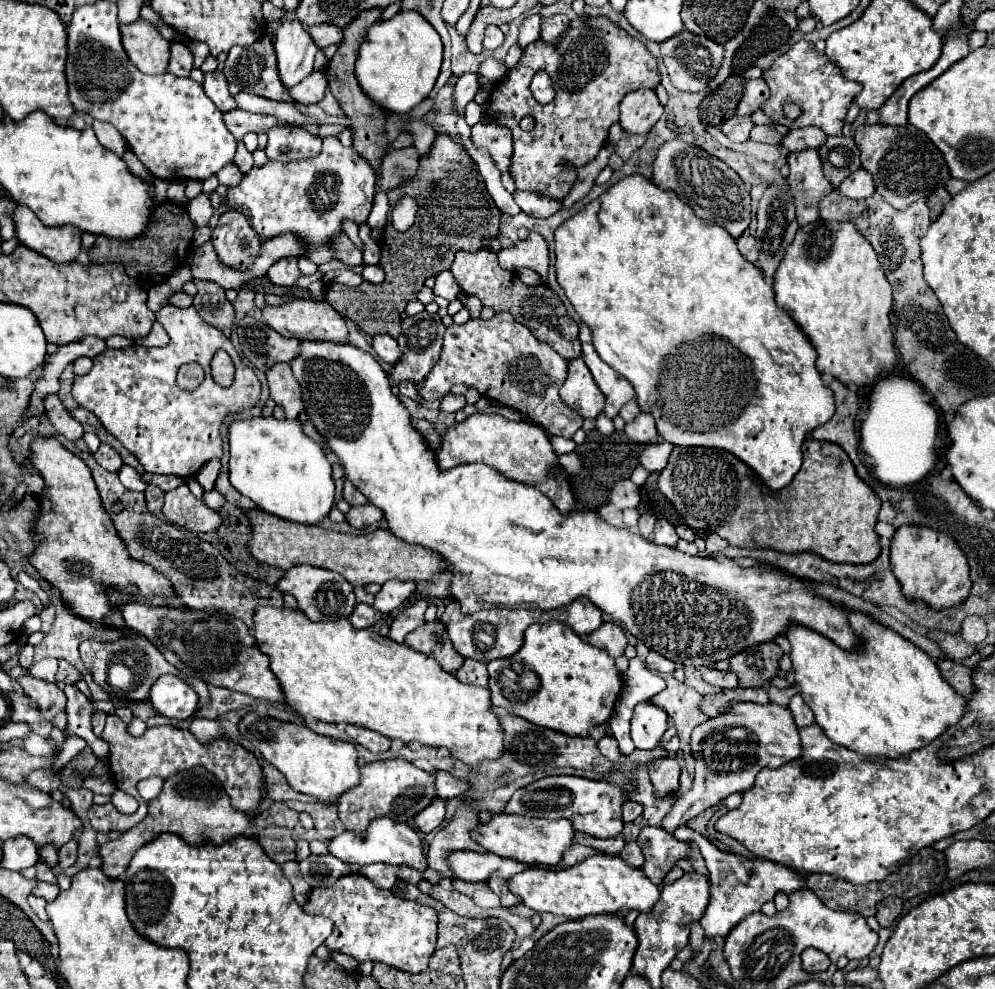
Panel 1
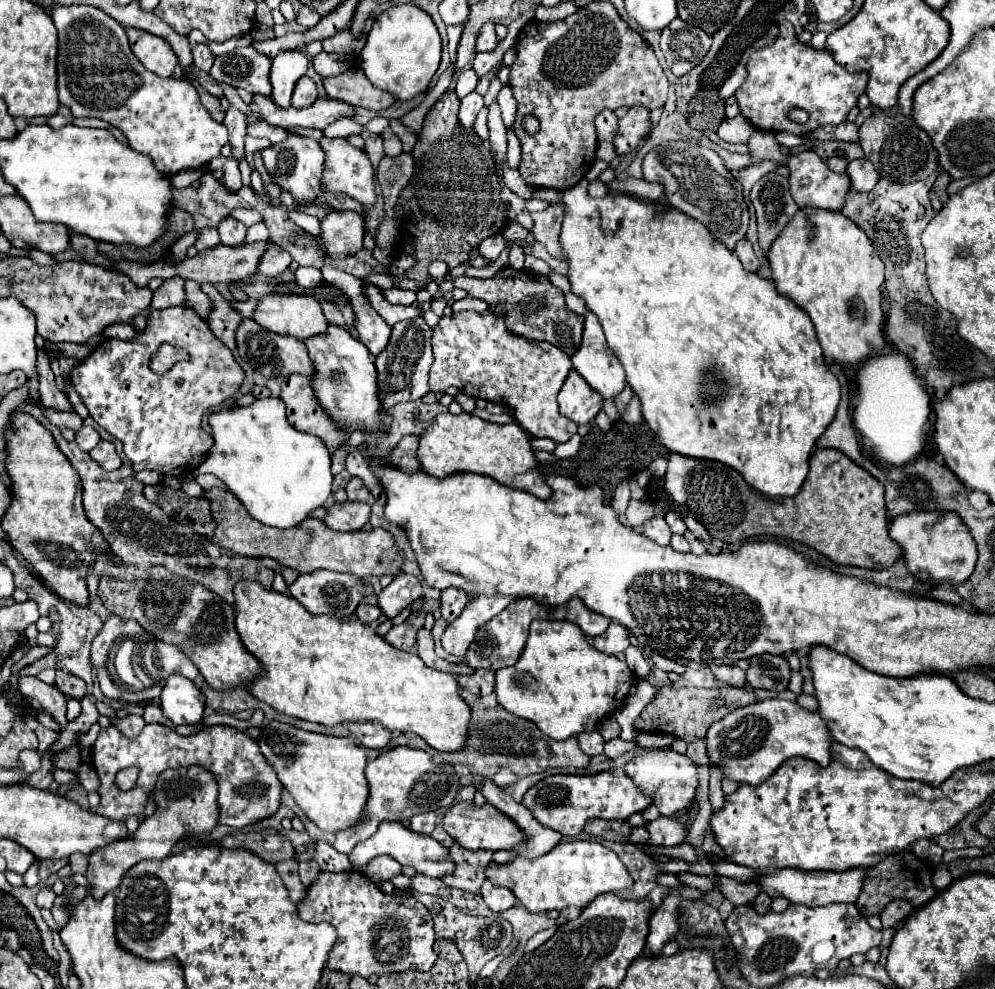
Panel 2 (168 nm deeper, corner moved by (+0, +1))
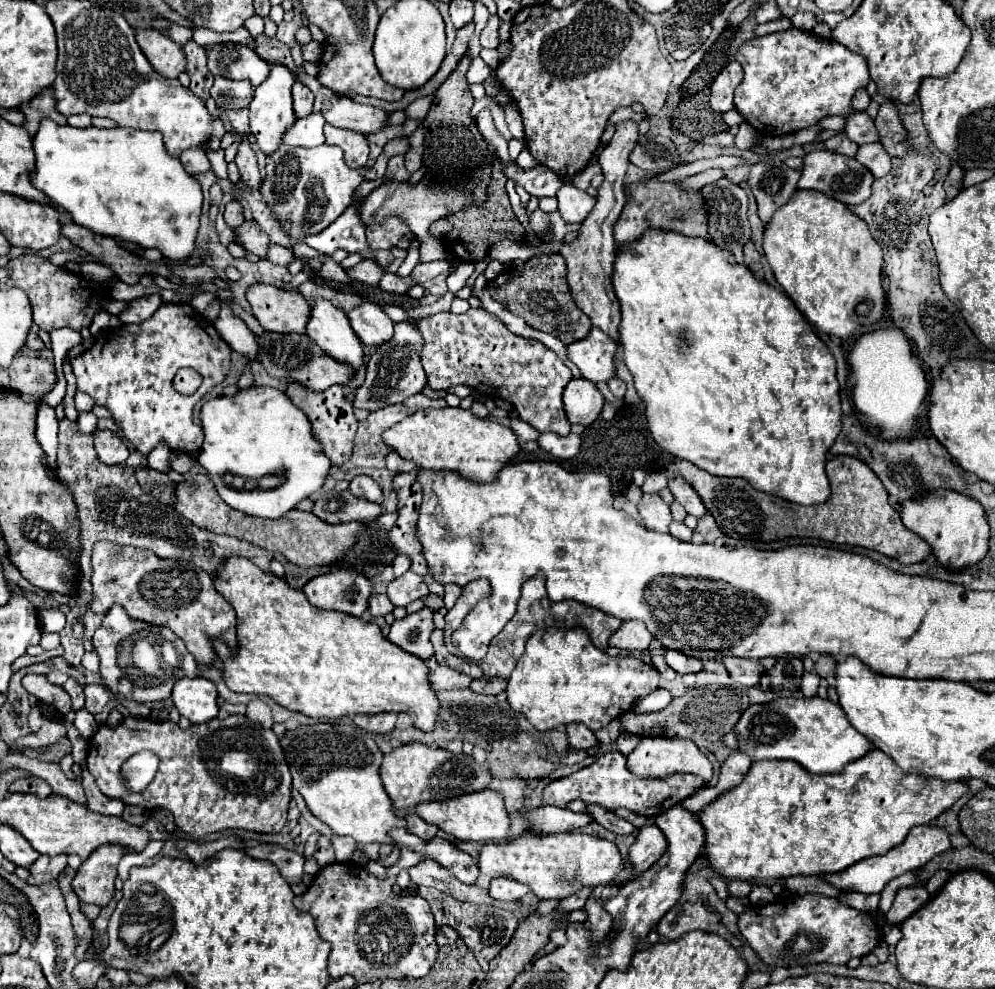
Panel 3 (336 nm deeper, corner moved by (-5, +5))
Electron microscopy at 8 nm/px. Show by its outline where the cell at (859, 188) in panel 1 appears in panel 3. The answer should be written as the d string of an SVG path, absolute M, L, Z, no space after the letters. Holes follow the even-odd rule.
M880 143L860 145L856 161L862 163L866 169L870 169L876 179L886 177L888 171L890 171L890 157L888 157L888 153L884 151L884 147Z

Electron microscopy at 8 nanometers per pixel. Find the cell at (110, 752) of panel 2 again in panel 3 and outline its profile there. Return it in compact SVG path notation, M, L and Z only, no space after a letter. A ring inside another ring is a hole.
M230 715L228 719L212 719L202 725L190 725L186 731L178 727L174 721L152 721L152 719L136 719L136 717L124 717L124 721L116 727L102 725L94 733L94 737L88 743L88 759L86 767L96 779L100 791L106 797L118 797L126 805L140 805L148 811L164 807L172 811L176 817L176 827L184 831L186 835L200 839L206 833L222 831L222 829L248 829L248 831L258 831L258 833L278 833L286 825L286 815L288 815L288 803L290 803L290 787L292 787L292 777L286 765L286 759L282 755L282 747L278 743L278 737L256 723L250 723L246 715ZM254 747L264 749L264 761L256 753ZM138 751L154 751L160 759L158 773L154 781L146 787L144 793L130 793L126 791L122 777L120 777L120 767L122 763L138 753Z

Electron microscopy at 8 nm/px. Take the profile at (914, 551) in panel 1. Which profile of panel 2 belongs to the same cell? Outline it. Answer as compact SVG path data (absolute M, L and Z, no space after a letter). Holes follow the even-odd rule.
M903 513L895 517L889 525L889 535L895 539L901 549L903 557L907 561L907 567L917 579L921 581L933 581L933 583L951 583L959 585L969 579L969 575L975 569L977 563L977 543L971 537L965 523L961 523L961 517L957 513Z

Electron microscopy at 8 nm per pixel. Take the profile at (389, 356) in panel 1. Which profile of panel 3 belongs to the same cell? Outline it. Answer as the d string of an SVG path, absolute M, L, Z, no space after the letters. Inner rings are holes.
M362 303L348 313L354 333L366 347L382 345L394 335L394 321L376 303Z

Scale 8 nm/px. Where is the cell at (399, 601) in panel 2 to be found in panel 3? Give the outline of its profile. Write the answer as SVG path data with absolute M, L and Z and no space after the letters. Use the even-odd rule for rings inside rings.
M406 571L402 577L394 579L388 585L388 599L396 605L396 607L406 607L408 603L422 599L428 595L428 587L422 581L420 575Z

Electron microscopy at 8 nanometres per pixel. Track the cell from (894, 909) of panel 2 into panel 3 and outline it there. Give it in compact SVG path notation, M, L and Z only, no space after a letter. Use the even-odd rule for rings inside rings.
M906 887L906 889L900 889L896 893L896 899L894 899L890 911L886 913L886 919L892 925L900 925L914 911L918 911L918 907L922 907L928 899L930 899L930 893L924 887Z

